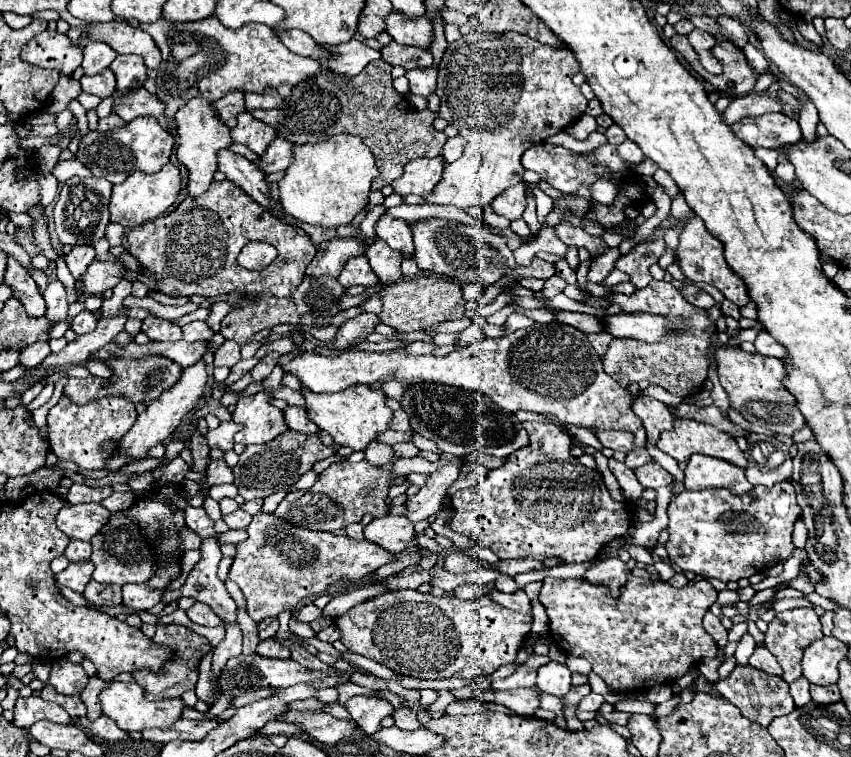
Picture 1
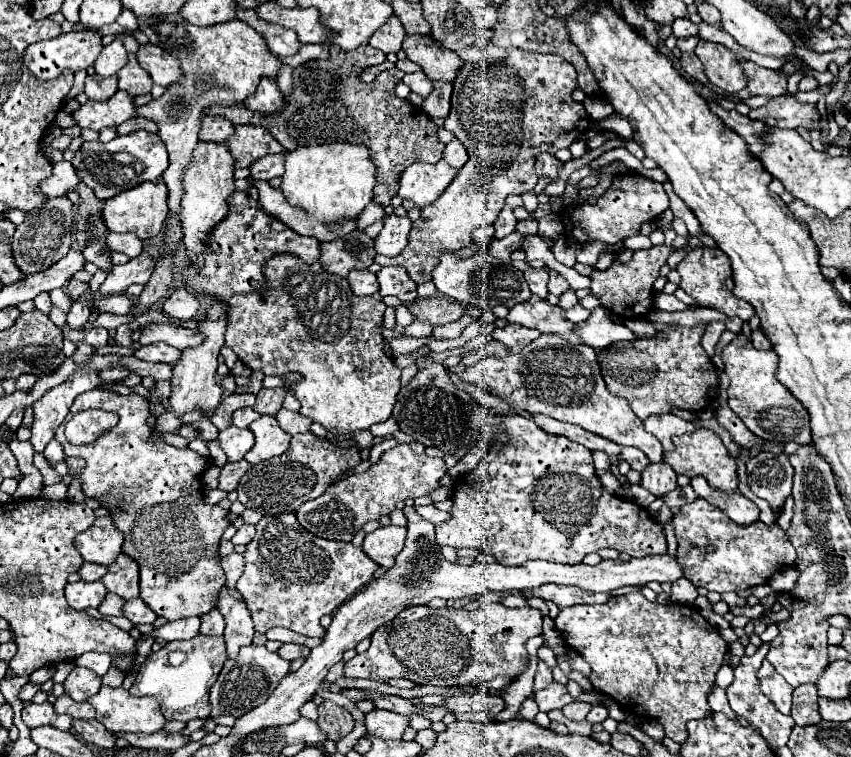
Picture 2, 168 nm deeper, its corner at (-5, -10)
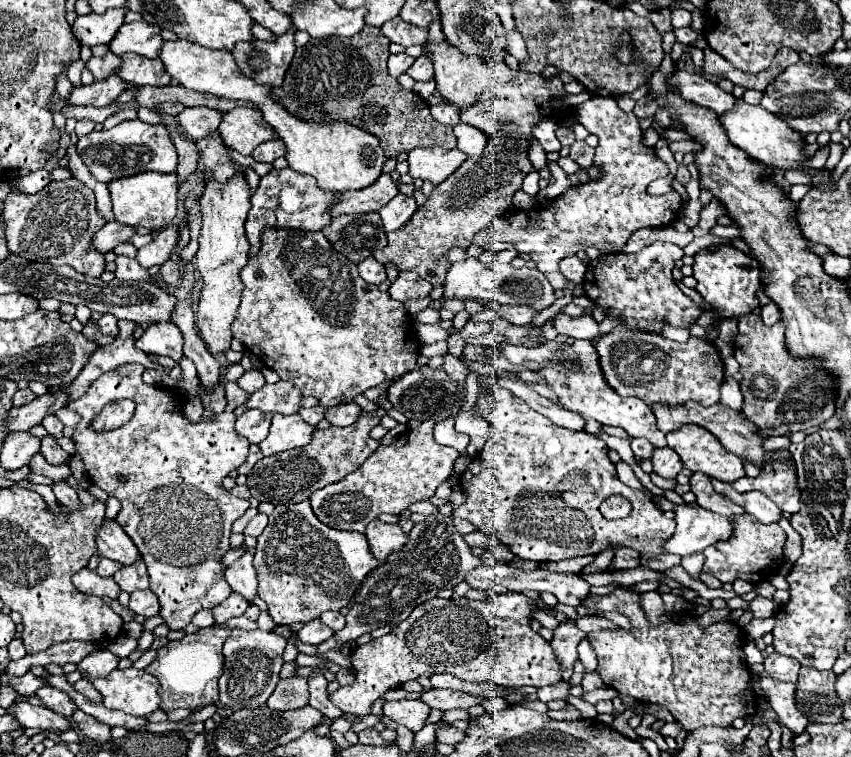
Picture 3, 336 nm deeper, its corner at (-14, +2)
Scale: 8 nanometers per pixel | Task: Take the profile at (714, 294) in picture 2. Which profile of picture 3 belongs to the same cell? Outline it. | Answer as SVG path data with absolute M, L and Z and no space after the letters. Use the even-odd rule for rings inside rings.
M718 244L700 250L694 256L694 278L698 280L696 290L708 300L724 318L742 316L752 312L758 306L756 290L760 288L760 268L754 258L744 254L742 250L734 248L732 244Z

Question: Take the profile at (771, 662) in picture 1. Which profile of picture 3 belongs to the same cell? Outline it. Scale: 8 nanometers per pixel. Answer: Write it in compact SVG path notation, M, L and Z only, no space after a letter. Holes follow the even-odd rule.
M766 676L762 678L762 688L768 694L768 702L772 710L776 710L778 720L784 726L788 726L792 732L802 734L808 724L808 718L796 706L796 684Z

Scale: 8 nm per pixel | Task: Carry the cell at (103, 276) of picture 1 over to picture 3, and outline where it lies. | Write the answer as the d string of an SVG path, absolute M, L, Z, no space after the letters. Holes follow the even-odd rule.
M174 226L164 228L150 244L138 248L136 262L138 262L142 268L150 268L150 266L158 266L158 264L166 262L168 256L170 256L170 252L174 250L176 236L178 236L178 230L176 230Z

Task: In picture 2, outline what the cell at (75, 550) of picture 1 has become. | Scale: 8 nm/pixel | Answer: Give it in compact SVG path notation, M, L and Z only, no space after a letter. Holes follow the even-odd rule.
M85 562L79 570L79 576L85 580L85 582L95 582L95 580L101 580L105 576L107 568L105 566L99 566L99 564L91 564L91 562Z

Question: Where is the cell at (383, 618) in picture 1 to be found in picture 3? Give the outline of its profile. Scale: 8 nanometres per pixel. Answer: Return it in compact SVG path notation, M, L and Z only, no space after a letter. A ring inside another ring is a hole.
M504 592L494 594L482 602L470 600L470 598L432 598L418 608L412 610L412 614L392 628L386 636L378 640L370 640L364 646L358 646L354 654L350 656L352 672L356 676L356 682L350 686L342 686L336 690L330 700L348 714L364 716L370 714L370 706L376 698L380 698L384 692L402 686L408 680L414 680L418 676L430 676L430 674L442 674L448 672L460 680L466 682L494 682L504 688L542 688L548 684L558 682L562 676L558 672L558 660L554 660L554 652L550 644L530 628L532 614L534 614L534 600L526 594L518 592Z

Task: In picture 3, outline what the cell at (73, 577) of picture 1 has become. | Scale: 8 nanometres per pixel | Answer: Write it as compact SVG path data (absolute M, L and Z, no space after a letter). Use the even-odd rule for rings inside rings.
M82 568L72 576L72 582L78 592L88 594L88 596L108 596L108 598L118 598L120 586L114 582L114 578L102 578L96 572Z

